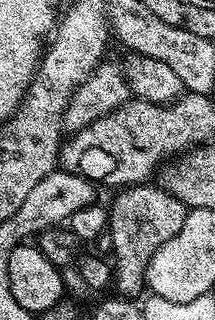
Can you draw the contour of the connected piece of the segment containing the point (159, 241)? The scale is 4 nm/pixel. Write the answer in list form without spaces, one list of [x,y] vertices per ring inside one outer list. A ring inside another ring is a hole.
[[[154,185],[127,186],[119,189],[115,193],[118,195],[108,202],[108,231],[112,236],[114,250],[112,286],[122,296],[138,296],[134,294],[147,289],[146,269],[152,256],[156,256],[156,252],[160,252],[160,248],[164,248],[164,244],[168,244],[168,240],[172,240],[172,236],[180,232],[180,228],[184,228],[188,207],[176,196],[169,194],[161,185]]]

